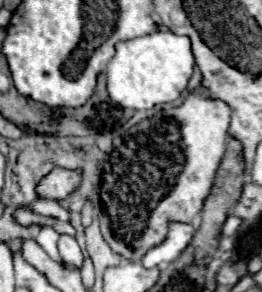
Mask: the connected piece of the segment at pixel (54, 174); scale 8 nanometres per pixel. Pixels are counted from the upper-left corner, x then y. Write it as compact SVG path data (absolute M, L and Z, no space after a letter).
M54 168L38 184L38 194L50 200L62 200L78 186L78 182L80 182L80 172L68 172L62 168Z

